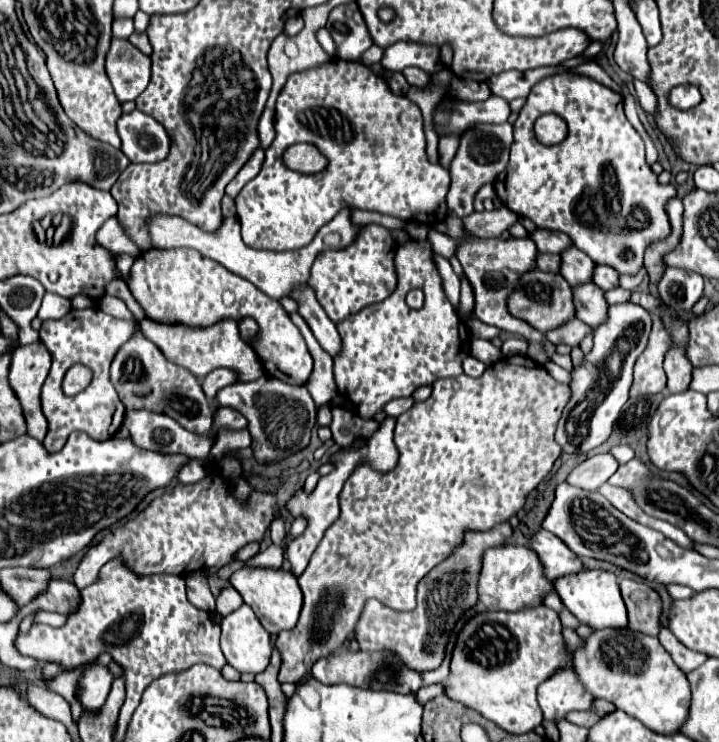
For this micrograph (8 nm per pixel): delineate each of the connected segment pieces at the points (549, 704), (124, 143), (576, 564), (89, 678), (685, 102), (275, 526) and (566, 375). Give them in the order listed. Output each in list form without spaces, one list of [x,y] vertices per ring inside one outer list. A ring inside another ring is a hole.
[[[573,669],[559,671],[547,679],[547,683],[539,687],[537,699],[543,717],[549,721],[561,719],[561,709],[587,709],[593,701],[591,693],[587,693],[575,679]]]
[[[135,109],[121,115],[117,125],[121,151],[131,159],[131,163],[157,163],[169,155],[171,139],[165,127],[151,115]]]
[[[539,529],[531,539],[531,549],[537,551],[539,559],[543,559],[547,579],[555,581],[565,575],[581,573],[585,569],[583,561],[553,533]]]
[[[93,665],[93,667],[85,669],[85,673],[81,675],[81,679],[77,683],[81,705],[85,709],[93,709],[93,711],[103,707],[103,703],[109,695],[111,683],[113,683],[113,675],[109,673],[107,667]]]
[[[683,85],[683,87],[673,87],[667,95],[667,101],[671,107],[677,107],[677,109],[689,109],[693,105],[697,105],[701,101],[701,95],[699,95],[699,89],[697,87],[691,87],[691,85]]]
[[[279,517],[271,523],[271,541],[273,545],[283,545],[283,539],[285,539],[285,521]]]
[[[549,361],[547,365],[545,365],[545,369],[557,379],[557,381],[561,381],[561,383],[571,383],[569,379],[571,379],[571,373],[569,371],[565,371],[565,369],[561,369],[559,365],[555,365],[553,361]]]

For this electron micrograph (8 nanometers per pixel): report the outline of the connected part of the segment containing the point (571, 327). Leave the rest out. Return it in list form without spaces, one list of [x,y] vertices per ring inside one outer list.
[[[573,319],[571,323],[567,323],[567,327],[559,327],[559,331],[549,331],[549,333],[545,333],[545,337],[555,345],[565,343],[565,345],[577,347],[591,333],[593,333],[593,327],[589,327],[587,323],[583,323],[579,319]]]

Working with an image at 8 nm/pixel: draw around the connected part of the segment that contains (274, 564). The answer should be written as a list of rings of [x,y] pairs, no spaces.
[[[269,547],[263,553],[257,553],[245,561],[245,567],[263,567],[263,569],[279,569],[281,565],[283,565],[281,547]]]

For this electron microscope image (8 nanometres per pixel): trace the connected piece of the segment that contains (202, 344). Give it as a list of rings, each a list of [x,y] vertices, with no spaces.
[[[144,319],[140,321],[140,326],[145,337],[153,341],[171,363],[177,363],[179,367],[189,369],[197,377],[203,377],[217,367],[239,367],[239,371],[243,371],[241,381],[253,381],[261,377],[263,373],[255,351],[251,351],[247,343],[243,343],[243,339],[239,337],[238,323],[232,319],[221,319],[209,327],[161,325],[161,323]]]

